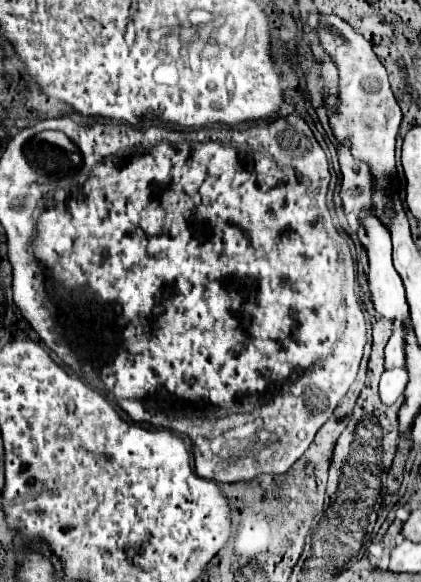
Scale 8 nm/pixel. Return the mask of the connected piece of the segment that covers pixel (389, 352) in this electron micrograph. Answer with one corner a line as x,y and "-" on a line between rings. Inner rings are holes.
393,324
393,334
385,346
385,368
399,368
405,364
405,328
401,324

